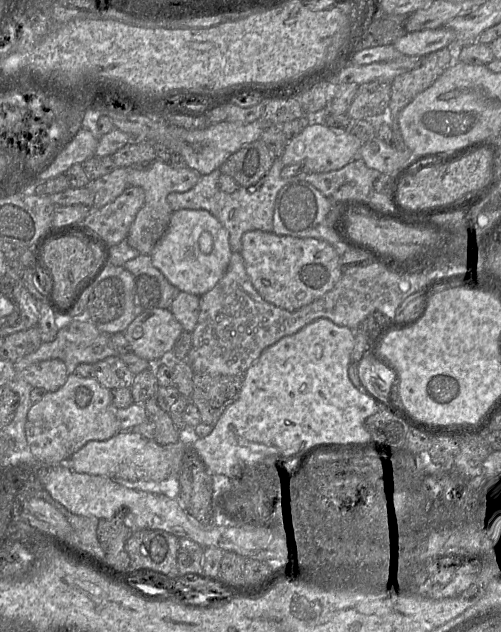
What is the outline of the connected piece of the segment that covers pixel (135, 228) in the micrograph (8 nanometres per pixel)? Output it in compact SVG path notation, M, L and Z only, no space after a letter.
M160 159L149 165L139 165L128 168L128 186L138 186L144 190L145 200L136 214L126 237L127 243L136 249L140 255L150 255L157 242L163 236L173 213L167 196L171 192L186 192L193 188L200 178L200 174L189 167L175 169Z

